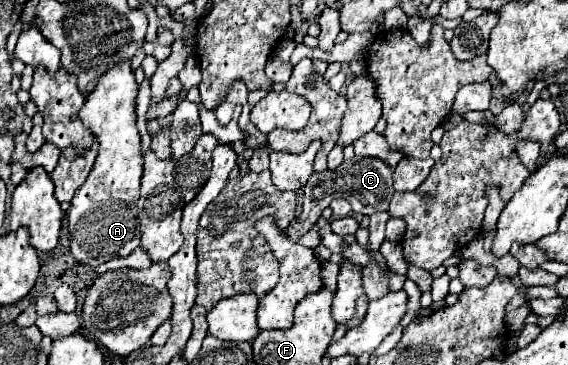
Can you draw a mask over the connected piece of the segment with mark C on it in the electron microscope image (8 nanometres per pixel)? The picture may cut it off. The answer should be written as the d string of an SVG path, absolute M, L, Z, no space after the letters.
M353 156L351 160L345 160L339 168L335 170L325 170L325 172L313 172L305 184L305 194L301 200L301 214L297 216L297 220L293 220L289 224L289 228L283 230L283 234L293 240L299 242L303 238L305 232L309 232L317 220L321 218L321 212L329 206L329 202L333 198L343 196L345 200L349 200L353 204L353 212L355 214L363 214L363 216L371 216L375 212L387 212L389 210L389 202L393 196L393 178L391 178L391 168L379 160L379 158L359 158Z

